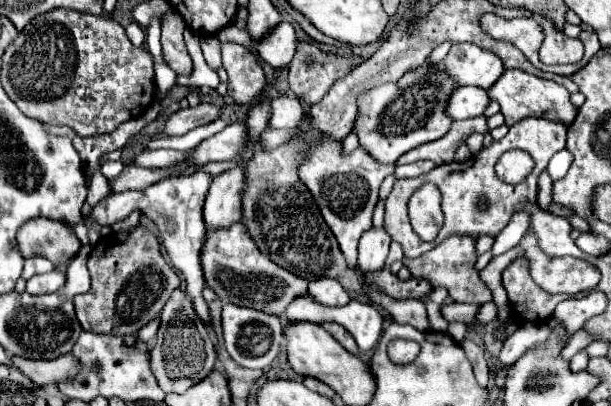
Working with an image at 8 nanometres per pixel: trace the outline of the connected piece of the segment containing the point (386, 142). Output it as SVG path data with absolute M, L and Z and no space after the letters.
M422 66L418 72L406 72L398 84L382 84L358 96L358 120L354 130L358 132L360 146L370 152L382 164L394 164L408 150L442 138L452 120L444 114L446 96L456 88L454 80L442 72L442 68Z

